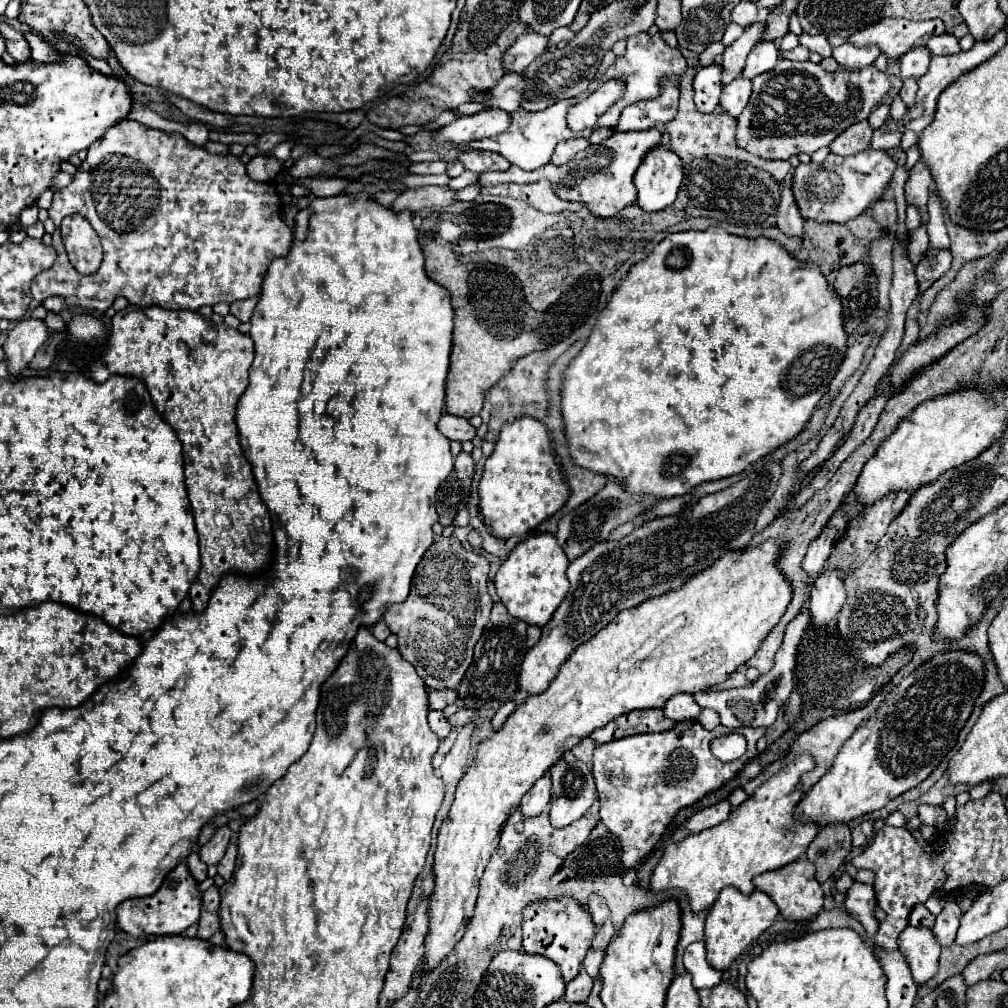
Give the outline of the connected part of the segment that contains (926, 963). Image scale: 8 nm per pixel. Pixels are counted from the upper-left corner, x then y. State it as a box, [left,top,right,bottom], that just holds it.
[899,925,941,985]

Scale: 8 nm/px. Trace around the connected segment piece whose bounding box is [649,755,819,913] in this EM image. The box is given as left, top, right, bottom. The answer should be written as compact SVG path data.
M801 755L795 763L783 767L775 777L763 783L743 805L735 807L727 821L671 843L651 875L649 891L657 893L677 887L687 893L691 911L699 913L711 909L723 887L737 887L743 895L751 895L755 891L755 875L781 869L803 857L819 827L815 823L799 823L793 817L793 809L803 797L799 777L813 767L813 759Z

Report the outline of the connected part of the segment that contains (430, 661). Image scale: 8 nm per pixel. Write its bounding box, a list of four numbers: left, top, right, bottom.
[383,535,493,689]

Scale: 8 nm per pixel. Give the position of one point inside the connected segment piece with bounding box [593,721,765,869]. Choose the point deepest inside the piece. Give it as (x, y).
(643, 782)

